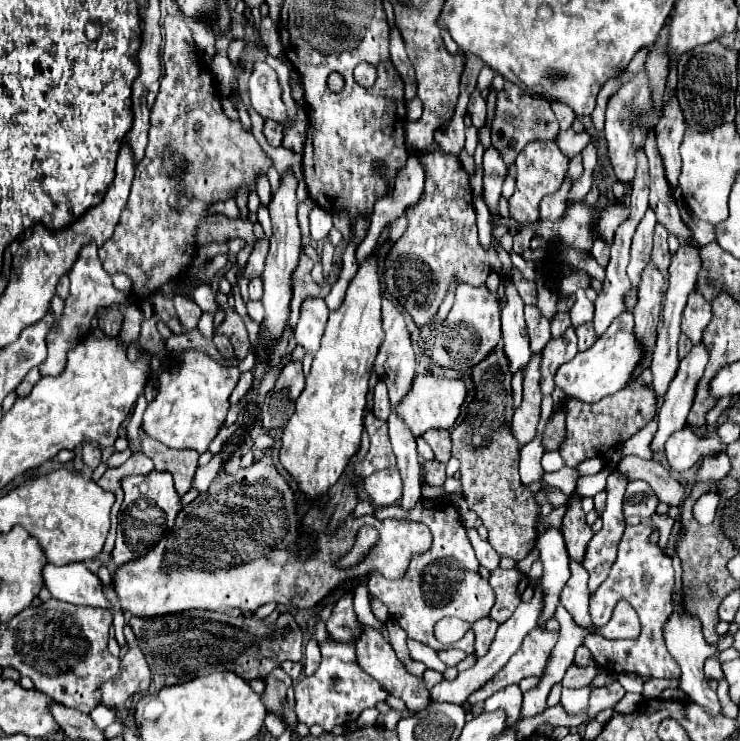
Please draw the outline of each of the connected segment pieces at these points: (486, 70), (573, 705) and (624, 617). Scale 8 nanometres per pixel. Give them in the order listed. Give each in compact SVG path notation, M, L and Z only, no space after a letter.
M484 66L478 75L476 88L480 91L490 88L494 76L494 71L488 66Z
M590 687L586 689L562 689L562 705L566 711L572 713L580 713L584 707L588 707L586 699L590 695Z
M618 601L606 627L596 629L596 633L604 635L608 639L636 639L638 633L640 633L638 615L634 613L630 603Z

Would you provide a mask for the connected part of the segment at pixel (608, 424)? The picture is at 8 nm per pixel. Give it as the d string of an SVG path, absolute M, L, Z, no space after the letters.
M644 369L636 377L634 385L628 385L626 389L596 401L594 405L586 405L582 401L574 401L572 397L568 397L566 399L566 437L558 453L562 455L566 466L575 468L578 461L604 455L610 447L622 445L636 431L640 431L648 421L652 421L654 413L656 413L656 399L652 391L652 373L648 369Z

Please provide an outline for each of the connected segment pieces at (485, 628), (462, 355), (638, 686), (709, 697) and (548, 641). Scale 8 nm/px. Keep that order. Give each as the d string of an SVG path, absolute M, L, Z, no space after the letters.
M490 617L472 623L470 629L474 629L474 633L476 633L476 655L478 655L478 657L488 651L488 645L490 645L490 641L494 639L496 627L498 627L498 623L496 623L494 619L490 619Z
M462 283L460 301L452 307L434 339L428 341L422 339L418 347L422 355L428 355L432 363L442 369L450 367L456 371L470 371L486 355L490 355L498 343L500 343L500 297L496 293L490 293L486 285L472 287Z
M622 675L620 677L620 683L622 683L622 687L626 691L632 691L632 693L640 693L642 695L642 685L644 685L642 677L638 677L638 675Z
M680 603L680 611L674 611L670 615L670 619L666 621L666 645L670 649L670 653L676 657L680 669L682 669L682 677L680 677L680 689L696 703L700 705L702 709L706 709L706 713L710 715L720 715L722 709L720 709L720 701L716 697L716 691L710 689L708 681L704 679L704 661L714 655L716 651L716 645L706 645L704 637L702 637L702 631L698 629L700 627L700 621L696 617L690 617L690 613L684 611L682 603Z
M532 629L524 637L522 647L510 657L510 661L500 669L500 673L496 673L486 685L482 685L482 689L474 691L466 703L474 707L486 701L490 693L496 693L506 685L520 683L520 679L530 675L536 675L536 677L542 675L550 657L550 649L556 645L556 641L558 641L558 633L552 633L546 629Z

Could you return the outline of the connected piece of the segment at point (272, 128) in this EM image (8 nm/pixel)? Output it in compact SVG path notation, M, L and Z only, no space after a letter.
M266 121L264 123L264 137L268 139L268 143L272 147L280 147L282 145L282 137L284 137L284 127L276 121Z

